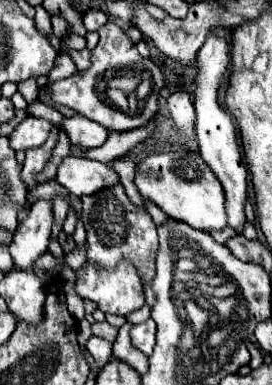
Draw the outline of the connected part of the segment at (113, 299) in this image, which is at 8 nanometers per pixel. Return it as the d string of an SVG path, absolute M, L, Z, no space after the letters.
M119 260L115 268L103 268L93 262L85 262L75 272L75 292L83 299L96 302L98 308L105 314L127 316L129 312L135 312L145 304L141 276L139 276L137 268L125 260Z

